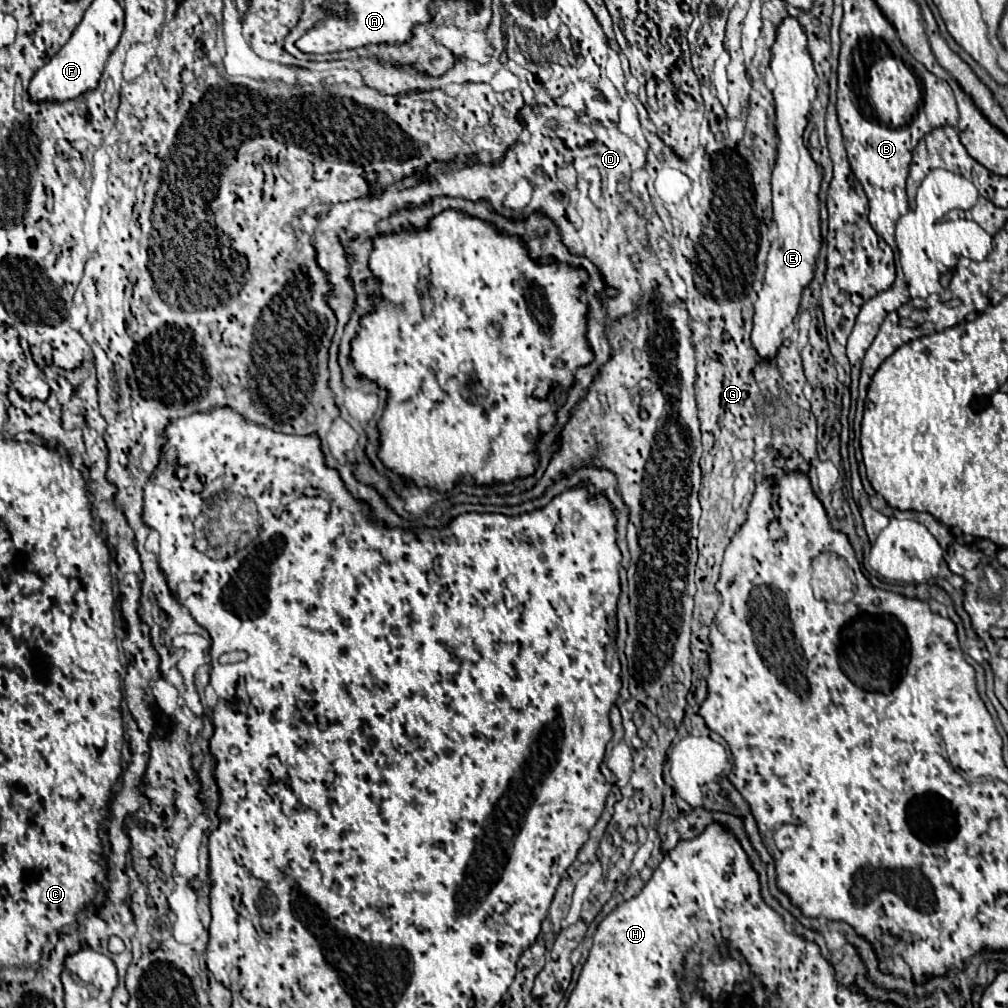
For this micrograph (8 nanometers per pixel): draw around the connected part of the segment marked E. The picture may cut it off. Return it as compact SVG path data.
M787 15L783 23L777 29L777 39L771 47L771 71L777 79L777 87L773 89L773 99L775 99L775 127L777 127L777 163L773 169L773 219L779 227L779 237L777 243L771 243L769 259L767 259L767 271L765 271L765 281L763 289L759 291L759 299L755 303L755 319L753 319L753 333L751 333L751 343L757 349L761 357L773 357L781 345L781 331L793 323L797 317L799 305L801 305L801 295L803 289L813 281L815 277L815 263L817 255L821 251L821 233L819 233L819 187L823 179L823 167L811 157L811 151L807 149L803 141L805 127L809 123L809 113L811 113L811 103L817 99L817 73L813 67L813 59L807 47L807 33L797 21L797 17Z

